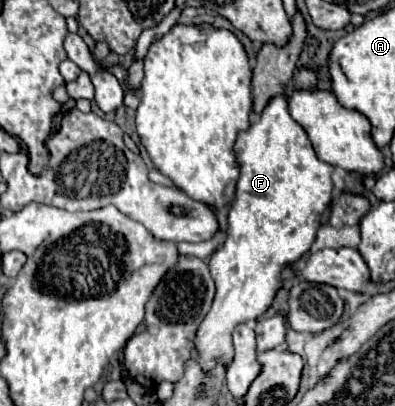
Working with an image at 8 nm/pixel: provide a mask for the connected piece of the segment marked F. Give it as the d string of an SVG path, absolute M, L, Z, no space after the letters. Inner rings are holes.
M274 97L264 109L258 123L250 125L250 129L238 133L234 143L234 157L240 167L240 177L236 185L236 199L228 213L228 229L226 241L220 249L216 249L210 257L210 273L216 281L216 297L214 303L200 323L192 347L196 351L196 363L208 375L218 363L228 367L234 359L232 349L232 331L236 325L258 319L274 301L276 293L282 289L282 271L296 263L304 253L310 251L316 231L322 225L322 217L332 201L332 165L320 161L314 153L314 147L306 135L306 131L290 117L286 97Z

